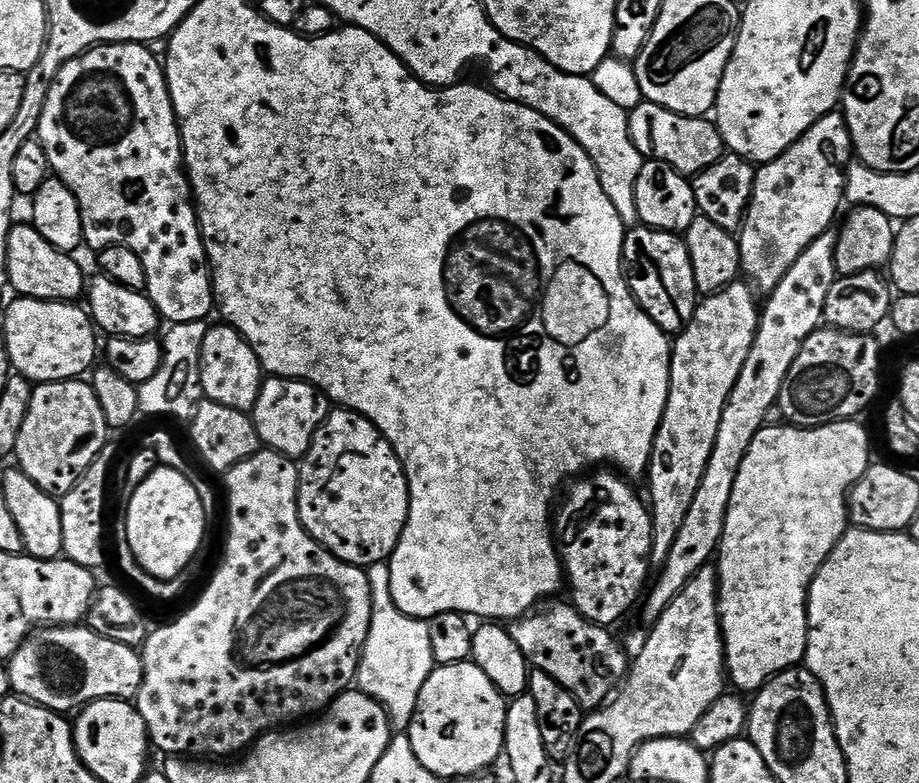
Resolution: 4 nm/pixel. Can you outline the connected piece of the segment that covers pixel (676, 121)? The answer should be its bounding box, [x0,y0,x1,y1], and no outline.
[628,102,726,178]

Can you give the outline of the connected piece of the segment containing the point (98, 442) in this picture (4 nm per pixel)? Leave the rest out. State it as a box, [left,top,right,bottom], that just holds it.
[14,378,108,498]

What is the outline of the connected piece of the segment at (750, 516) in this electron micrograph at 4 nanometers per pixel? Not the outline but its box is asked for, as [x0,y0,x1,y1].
[718,419,870,694]

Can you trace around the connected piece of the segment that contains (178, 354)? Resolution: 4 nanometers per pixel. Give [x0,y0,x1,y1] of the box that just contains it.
[138,320,209,421]

